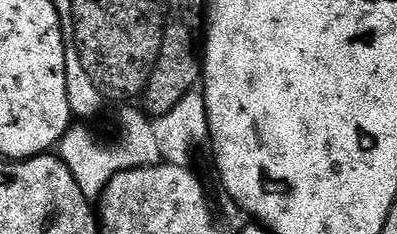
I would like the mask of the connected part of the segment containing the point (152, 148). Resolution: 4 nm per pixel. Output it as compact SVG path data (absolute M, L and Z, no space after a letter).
M125 109L119 119L119 142L105 145L85 127L72 126L59 144L59 157L70 169L81 193L90 201L98 200L103 189L121 171L160 164L162 157L152 120L140 109Z

